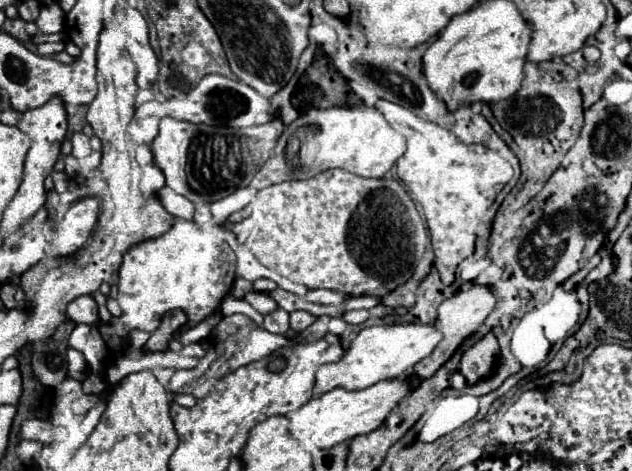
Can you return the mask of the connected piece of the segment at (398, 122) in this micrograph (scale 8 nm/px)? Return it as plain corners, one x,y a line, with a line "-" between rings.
379,100
377,108
387,124
407,140
407,150
397,160
397,174
419,202
429,224
435,270
443,284
453,284
457,264
475,252
473,228
495,202
495,196
513,178
513,168
499,152
483,144
463,144
451,130
415,116
405,106

